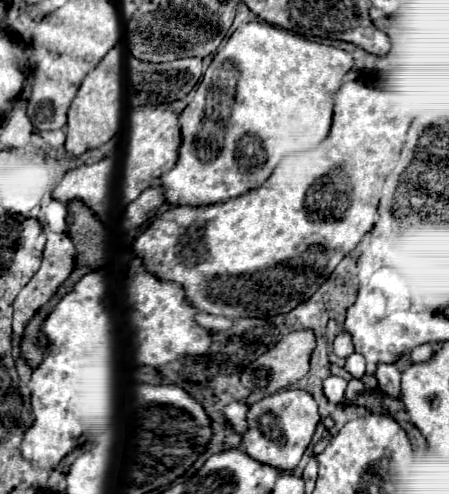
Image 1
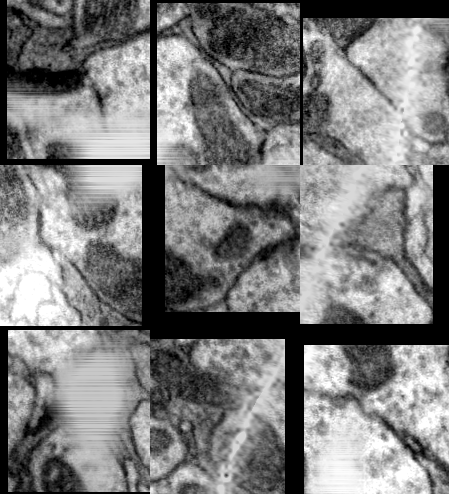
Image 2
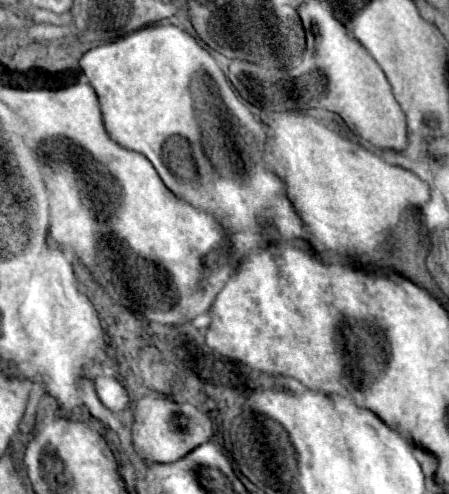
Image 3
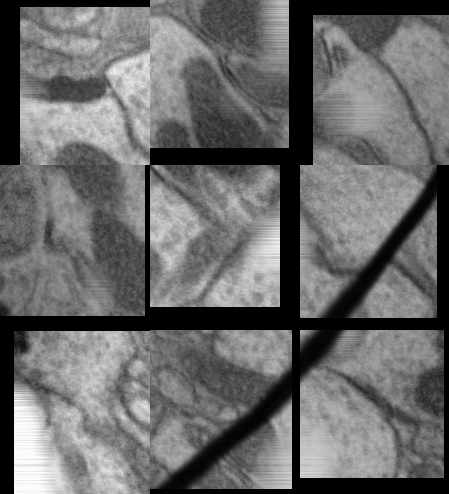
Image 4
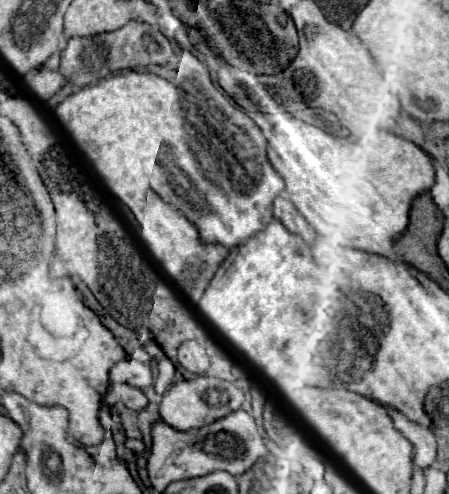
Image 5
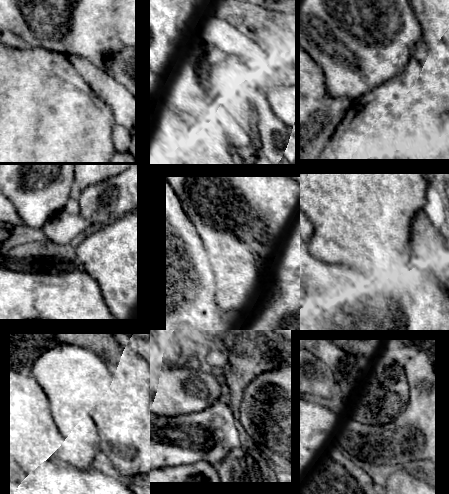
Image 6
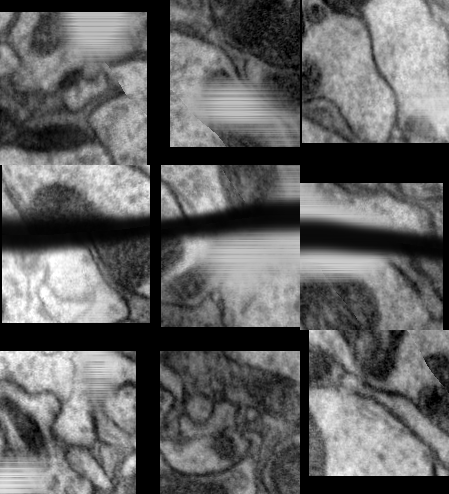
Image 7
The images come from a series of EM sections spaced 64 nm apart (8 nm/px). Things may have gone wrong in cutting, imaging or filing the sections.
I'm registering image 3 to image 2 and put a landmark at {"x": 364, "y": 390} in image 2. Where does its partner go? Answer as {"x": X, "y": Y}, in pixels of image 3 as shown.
{"x": 357, "y": 384}

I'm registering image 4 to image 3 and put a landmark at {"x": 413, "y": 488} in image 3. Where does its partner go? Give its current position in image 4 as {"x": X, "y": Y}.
{"x": 390, "y": 456}

